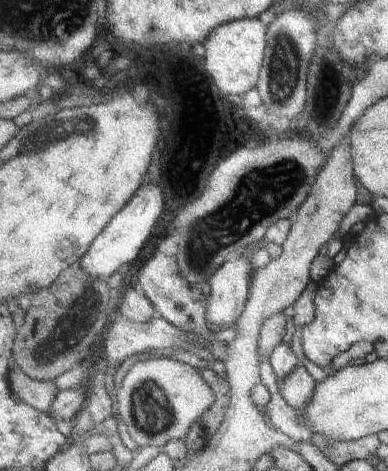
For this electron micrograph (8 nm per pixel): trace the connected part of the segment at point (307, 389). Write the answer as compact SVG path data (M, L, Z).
M302 364L290 376L286 376L284 384L281 384L284 398L296 410L306 410L310 406L310 402L314 400L316 388L318 388L318 381L310 374L310 369Z

